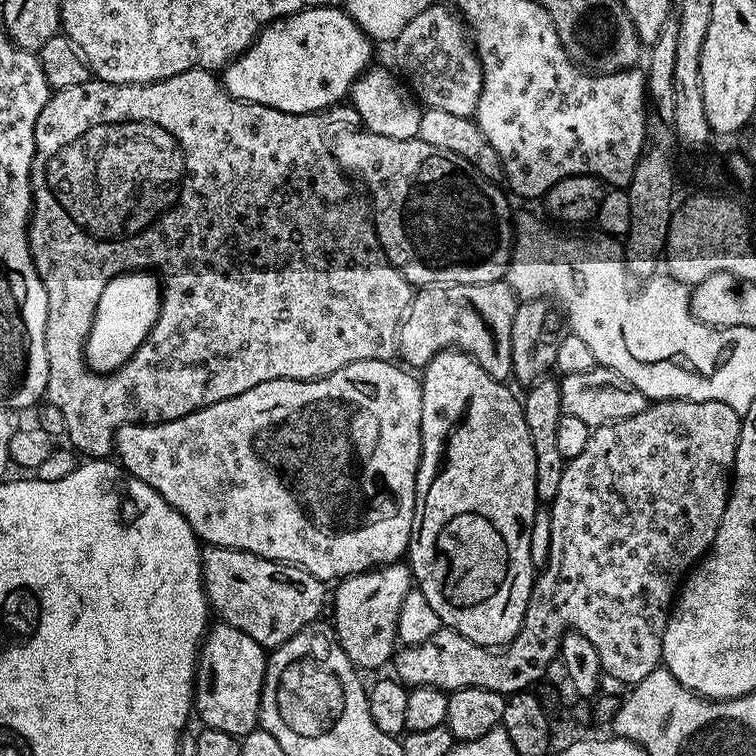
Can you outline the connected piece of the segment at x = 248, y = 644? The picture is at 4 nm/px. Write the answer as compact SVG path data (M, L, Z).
M223 622L213 623L205 631L200 654L196 658L194 712L197 717L200 715L201 725L222 730L237 738L257 731L260 695L267 665L265 648L254 642L250 634L242 634L242 630Z

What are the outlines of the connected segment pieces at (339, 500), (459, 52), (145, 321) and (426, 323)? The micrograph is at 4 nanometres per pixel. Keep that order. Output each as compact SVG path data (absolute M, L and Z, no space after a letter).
M359 360L317 380L262 382L254 386L254 390L246 390L246 394L214 402L170 422L127 424L116 431L114 456L125 472L162 494L162 498L166 498L166 502L170 502L170 506L174 506L174 510L178 510L178 514L186 518L197 540L205 545L237 548L243 552L258 554L267 560L293 564L322 581L339 582L346 576L357 576L371 568L395 564L407 553L416 509L416 475L420 469L420 454L426 443L426 437L420 433L421 426L422 390L419 379L392 360Z
M434 2L421 14L410 20L409 25L392 42L394 58L399 68L406 74L405 81L413 95L425 106L434 110L447 110L469 118L475 117L478 98L482 98L482 66L476 53L472 33L468 31L463 16L455 7Z
M137 270L124 272L106 282L106 290L102 290L102 298L98 298L94 322L84 343L84 360L95 372L107 374L121 368L132 359L138 346L156 325L160 313L162 284L155 278L157 279L151 271Z
M504 280L485 284L429 284L413 295L406 319L398 333L398 356L409 369L423 370L438 353L445 350L465 352L478 361L482 370L495 380L504 382L512 376L512 319L516 313L518 297Z

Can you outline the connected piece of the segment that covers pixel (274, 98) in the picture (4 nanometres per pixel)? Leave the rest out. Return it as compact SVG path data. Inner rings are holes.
M343 7L304 8L292 16L271 20L265 28L260 29L255 42L223 69L222 83L236 100L294 114L320 114L323 108L349 95L352 84L373 63L372 48L373 41L368 39L368 35L356 25L354 18Z

